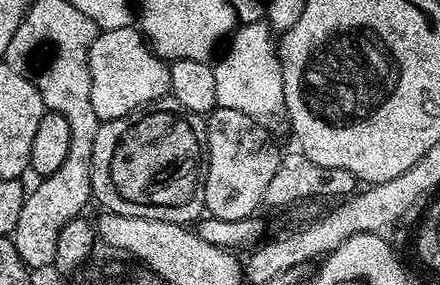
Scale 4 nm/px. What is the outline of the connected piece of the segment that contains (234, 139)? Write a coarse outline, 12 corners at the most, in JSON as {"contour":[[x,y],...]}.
{"contour":[[234,108],[207,116],[205,212],[253,216],[276,173],[271,132]]}

